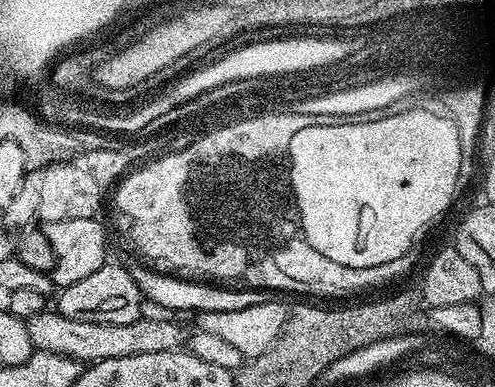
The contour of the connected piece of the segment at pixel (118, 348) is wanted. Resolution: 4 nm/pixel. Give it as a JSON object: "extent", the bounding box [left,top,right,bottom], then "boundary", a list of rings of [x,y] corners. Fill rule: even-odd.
{"extent":[28,310,184,362],"boundary":[[[47,310],[36,314],[28,321],[30,326],[30,333],[32,334],[32,342],[35,349],[39,352],[51,352],[52,354],[64,354],[73,360],[81,360],[83,362],[93,362],[96,360],[107,360],[108,358],[128,358],[128,354],[160,354],[161,352],[172,352],[181,349],[184,344],[184,336],[182,340],[182,328],[174,320],[146,320],[147,318],[140,318],[136,322],[124,322],[123,324],[101,324],[100,322],[76,322],[76,318],[64,318],[56,310]]]}

